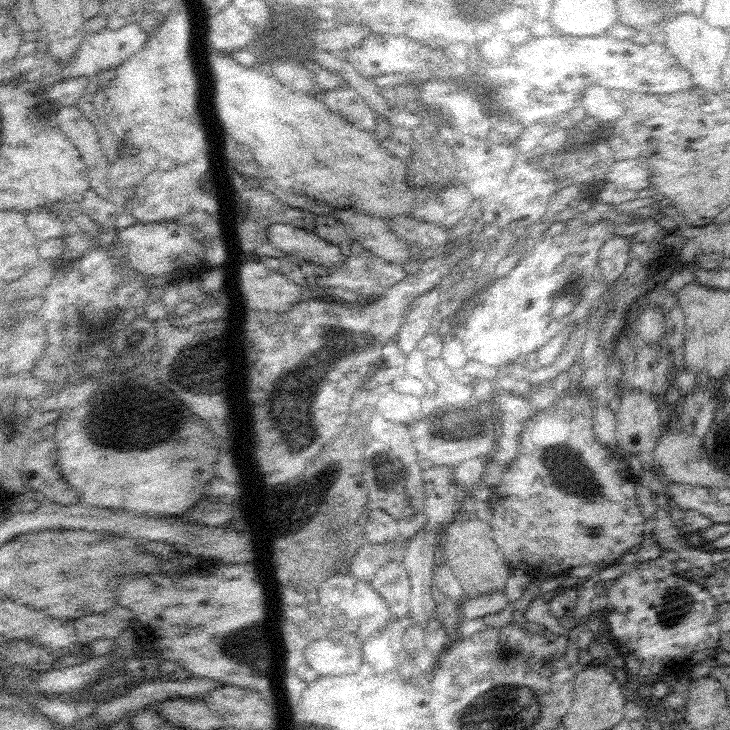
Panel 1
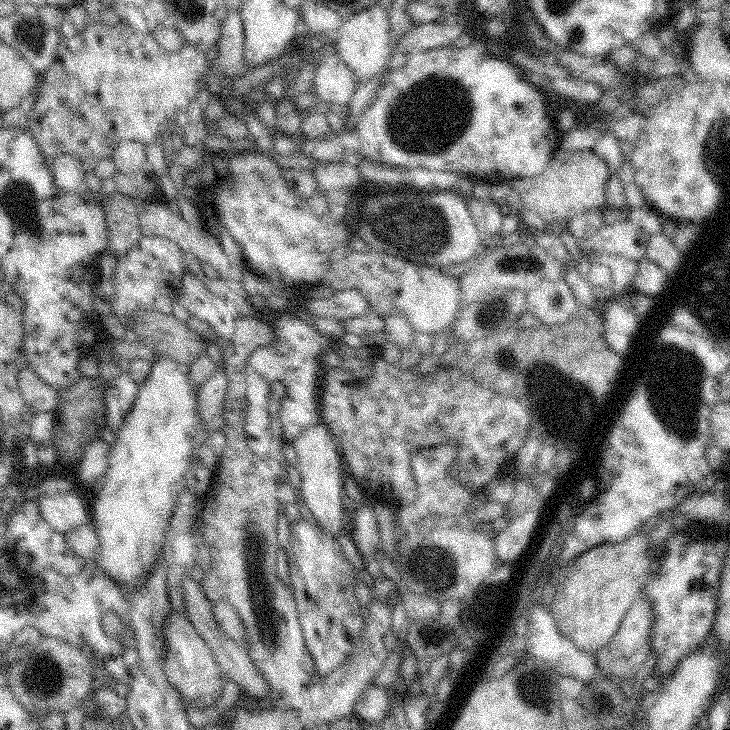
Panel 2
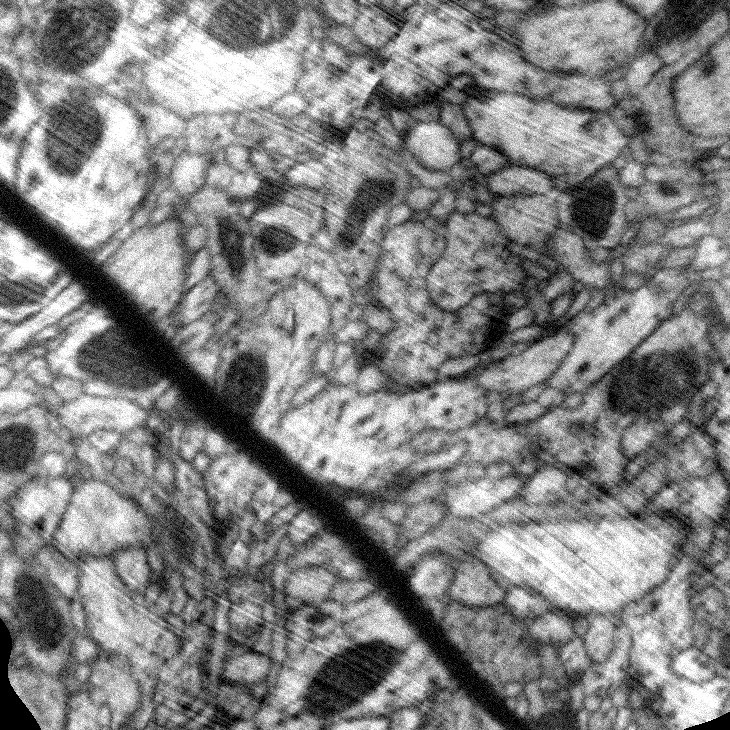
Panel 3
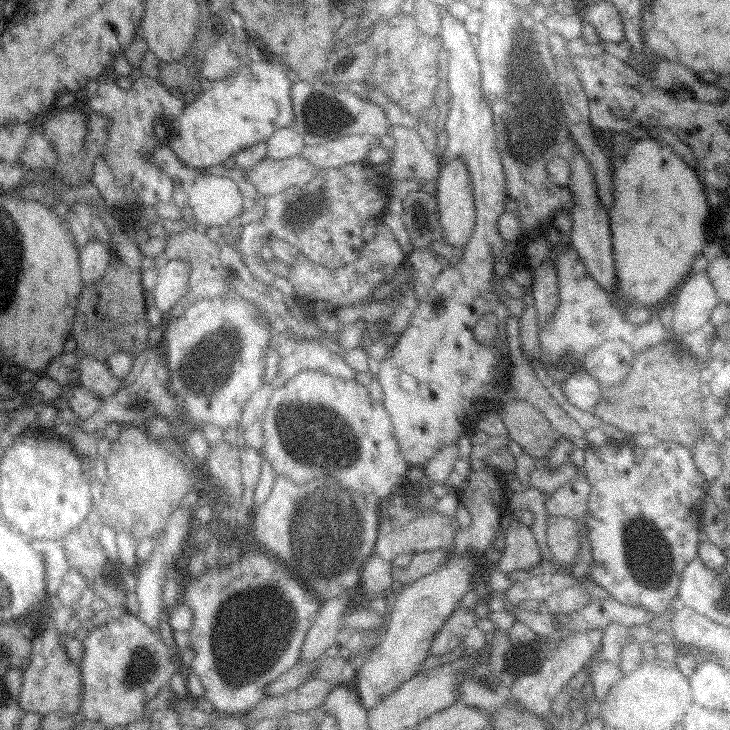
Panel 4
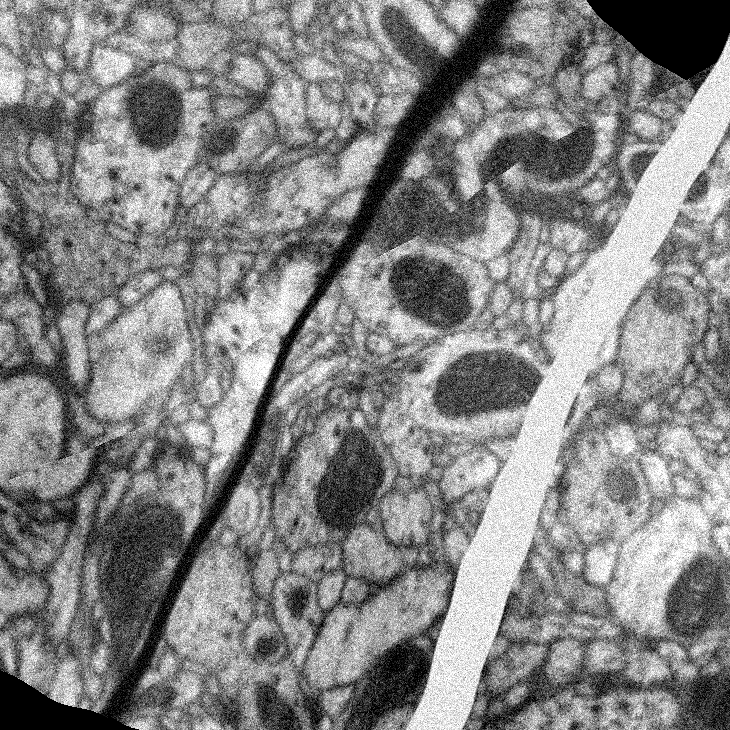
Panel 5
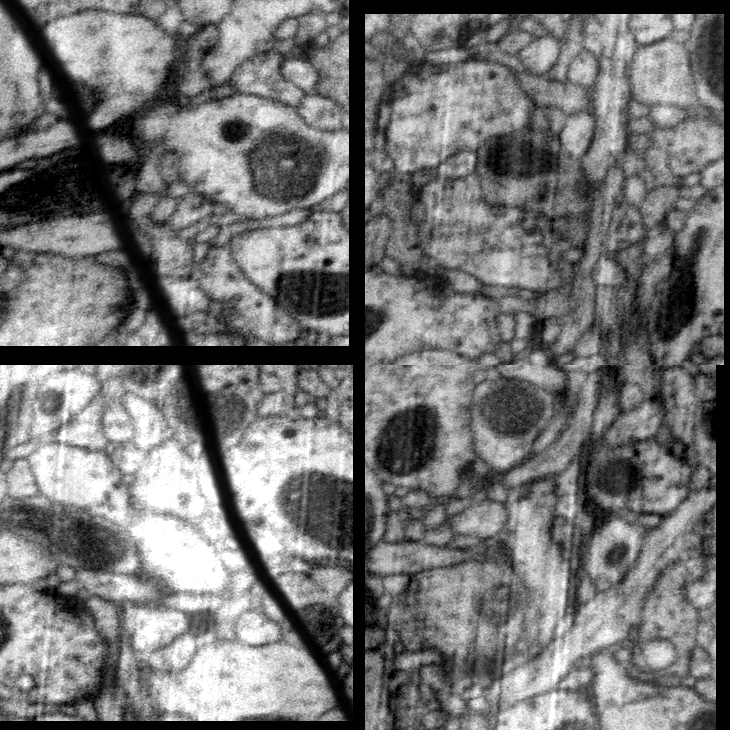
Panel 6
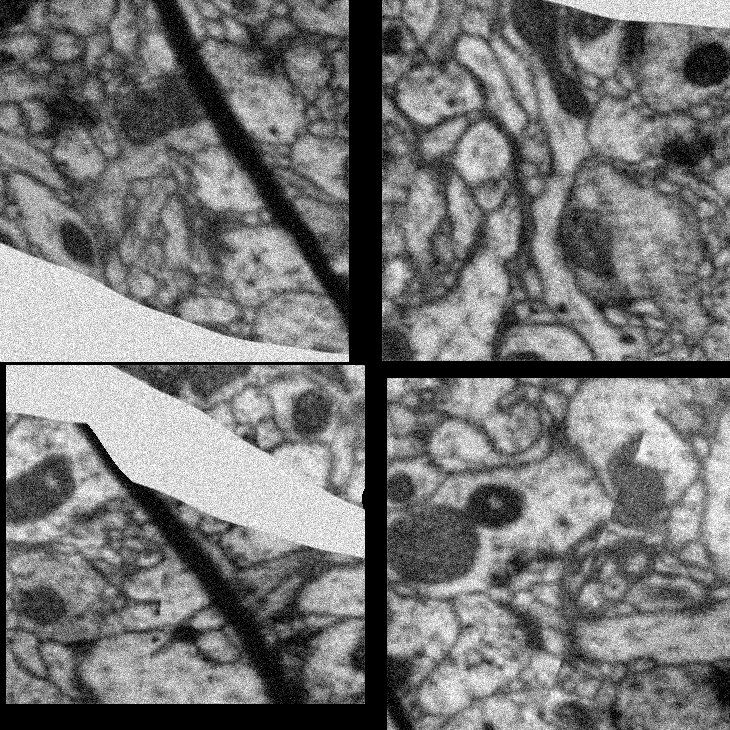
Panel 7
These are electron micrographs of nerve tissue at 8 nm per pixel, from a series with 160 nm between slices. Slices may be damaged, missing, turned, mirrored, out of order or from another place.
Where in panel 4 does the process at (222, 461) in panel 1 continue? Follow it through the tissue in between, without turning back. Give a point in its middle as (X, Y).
(286, 143)

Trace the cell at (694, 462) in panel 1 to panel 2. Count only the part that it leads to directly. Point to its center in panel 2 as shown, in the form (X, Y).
(363, 39)

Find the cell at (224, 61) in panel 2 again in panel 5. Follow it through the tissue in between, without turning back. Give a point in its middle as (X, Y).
(393, 109)

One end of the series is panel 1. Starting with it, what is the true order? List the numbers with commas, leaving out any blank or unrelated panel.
1, 2, 3, 4, 5, 6, 7

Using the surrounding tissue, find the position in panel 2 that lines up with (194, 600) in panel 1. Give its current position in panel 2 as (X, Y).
(637, 468)

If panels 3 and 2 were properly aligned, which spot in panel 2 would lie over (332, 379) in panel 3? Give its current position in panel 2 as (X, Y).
(360, 341)

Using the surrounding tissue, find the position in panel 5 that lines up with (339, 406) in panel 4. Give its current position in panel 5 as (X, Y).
(388, 301)

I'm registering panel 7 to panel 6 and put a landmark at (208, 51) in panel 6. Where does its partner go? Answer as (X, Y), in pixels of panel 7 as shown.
(511, 423)

